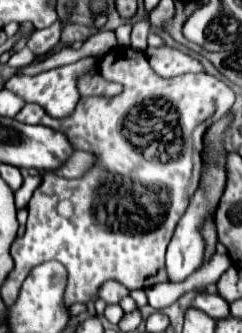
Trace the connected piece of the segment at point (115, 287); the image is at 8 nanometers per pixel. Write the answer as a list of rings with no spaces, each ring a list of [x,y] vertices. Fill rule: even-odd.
[[[110,280],[100,288],[100,298],[106,300],[106,304],[118,304],[128,294],[130,294],[130,290],[116,280]]]

